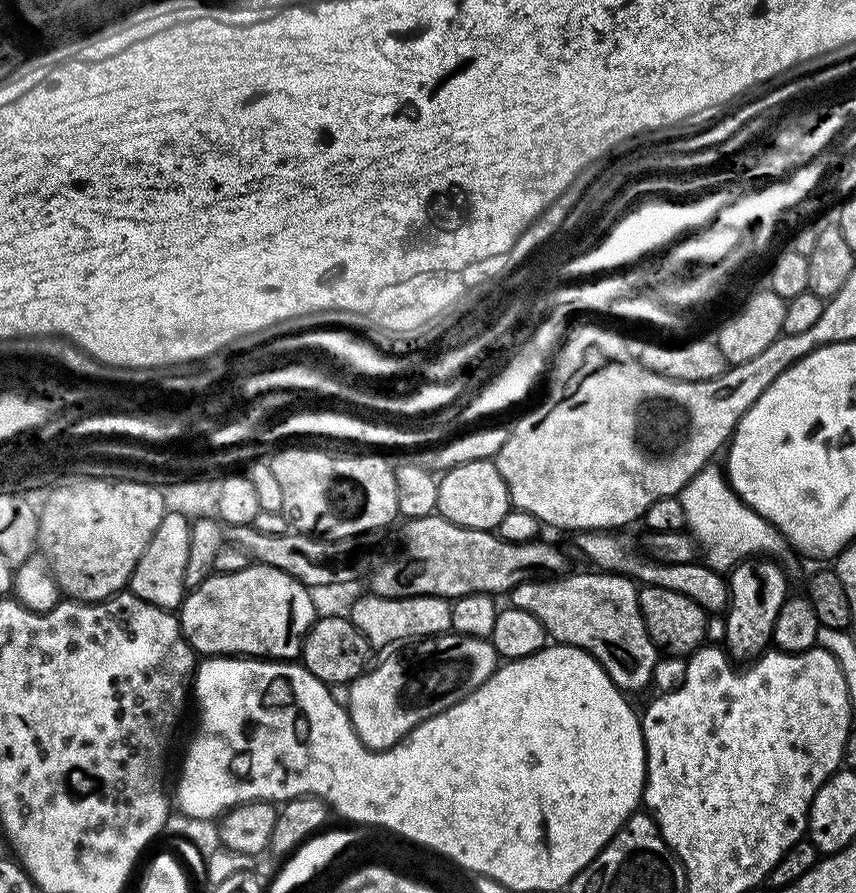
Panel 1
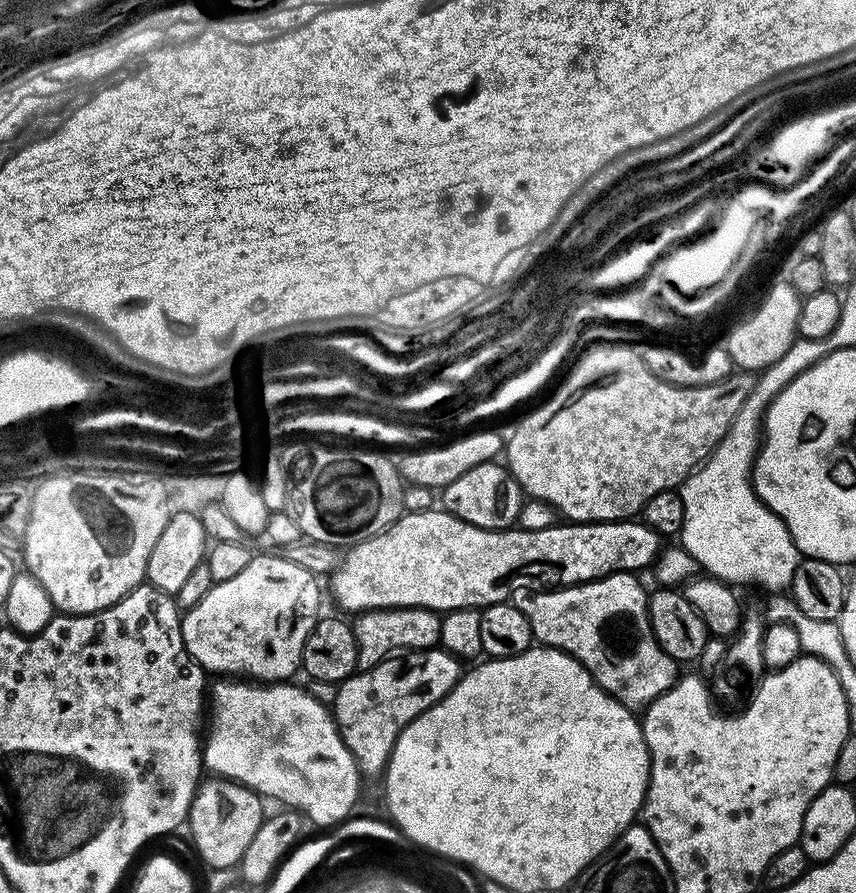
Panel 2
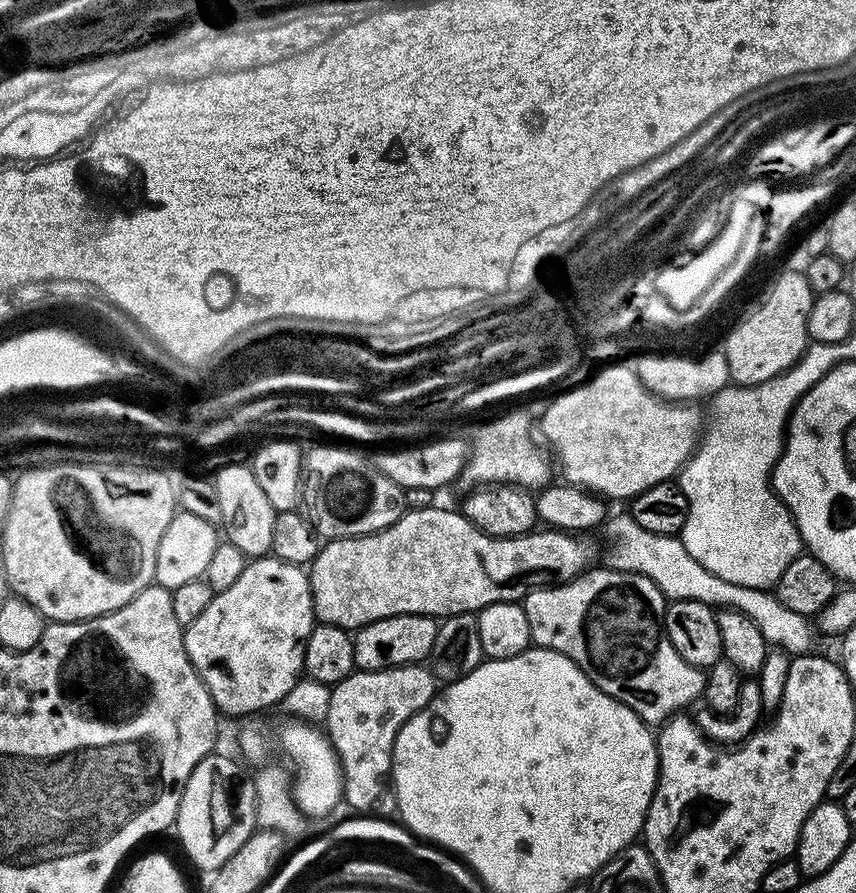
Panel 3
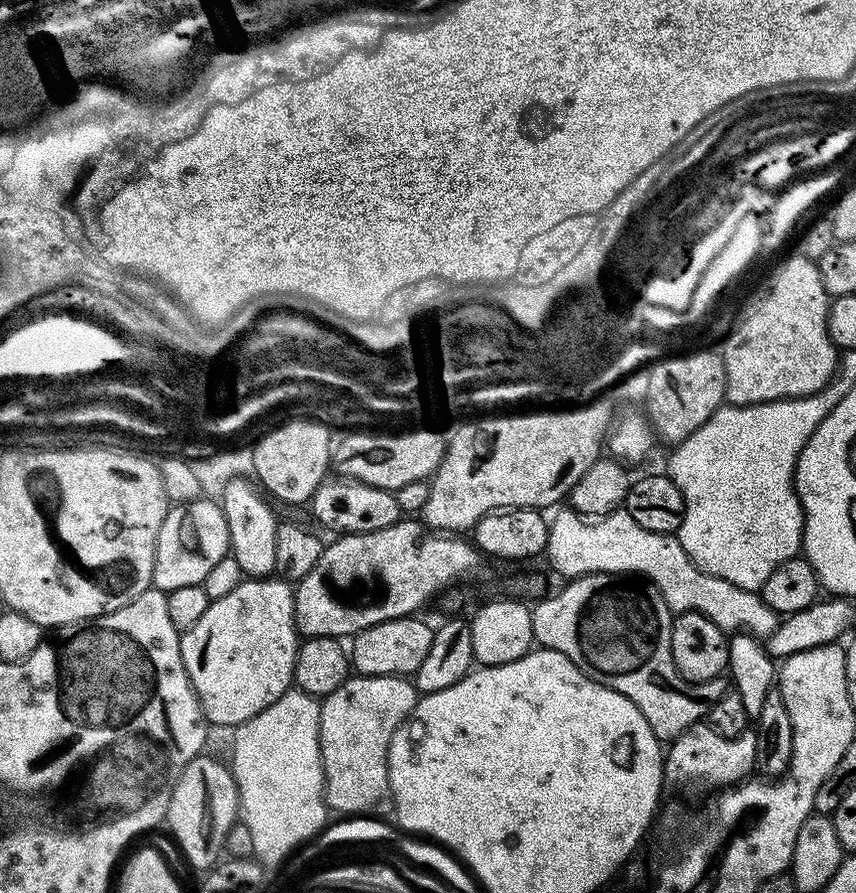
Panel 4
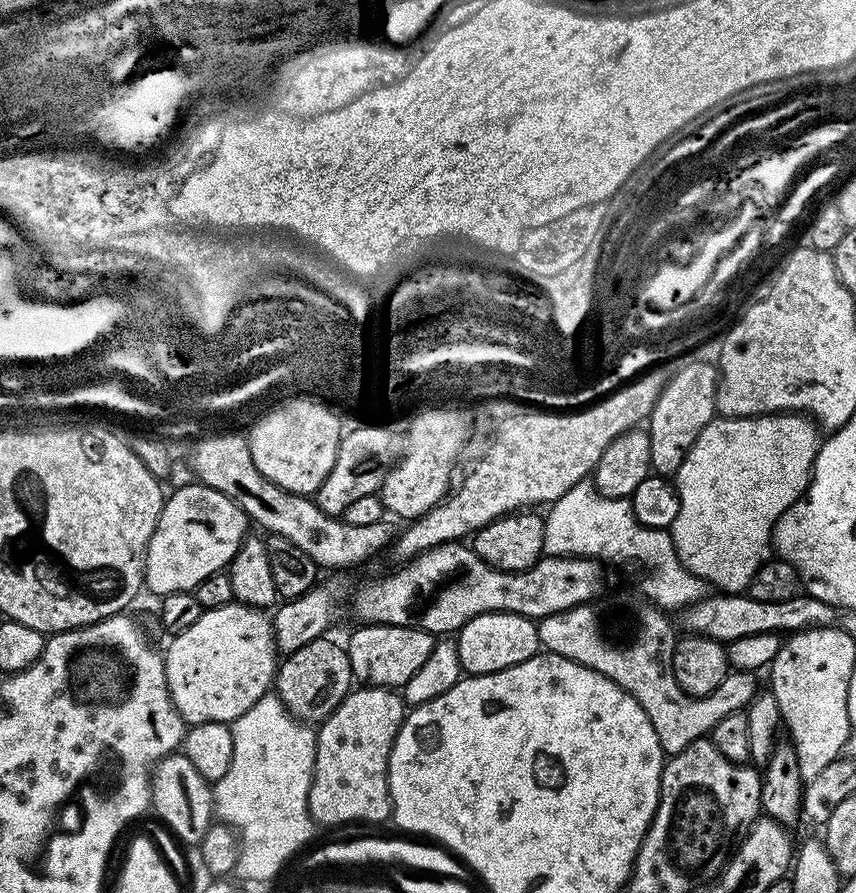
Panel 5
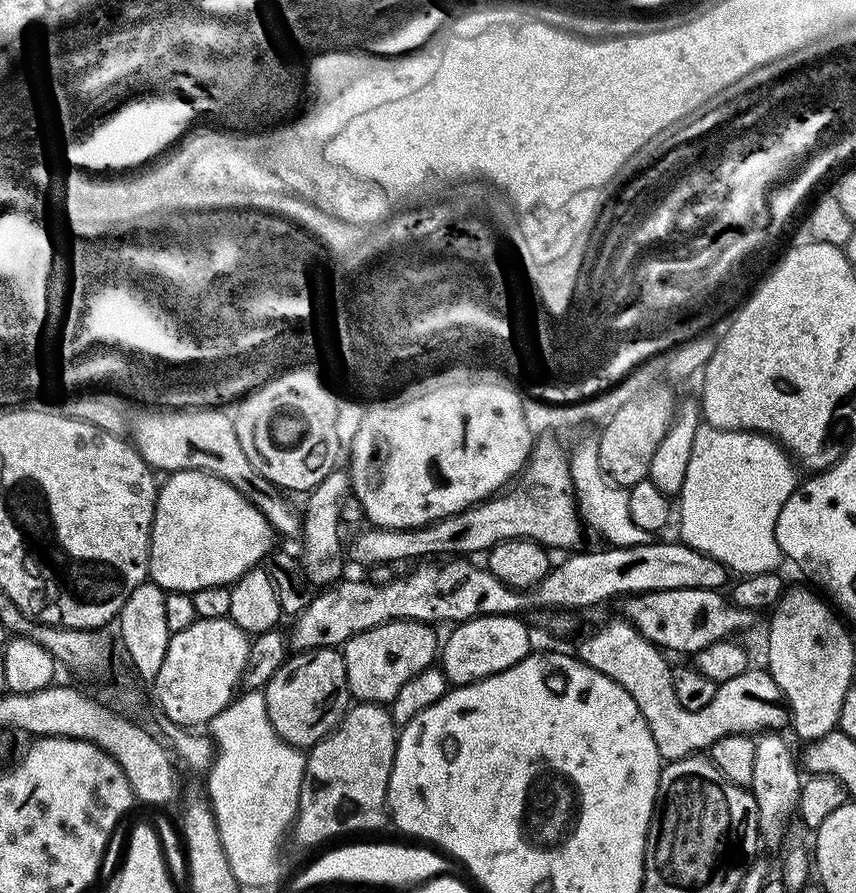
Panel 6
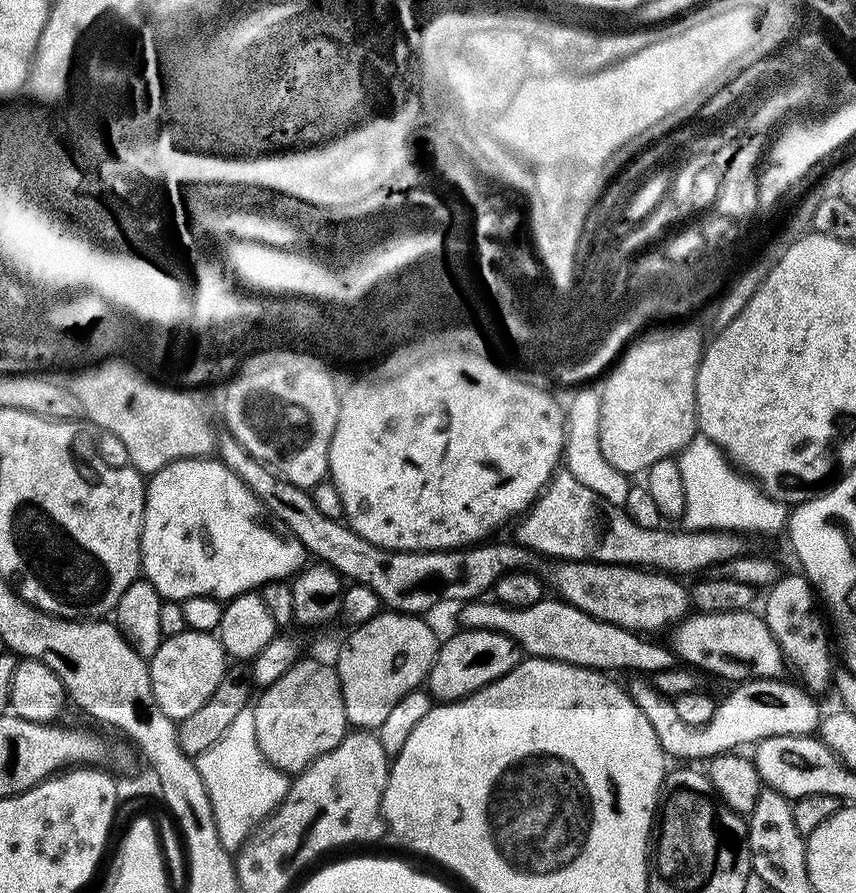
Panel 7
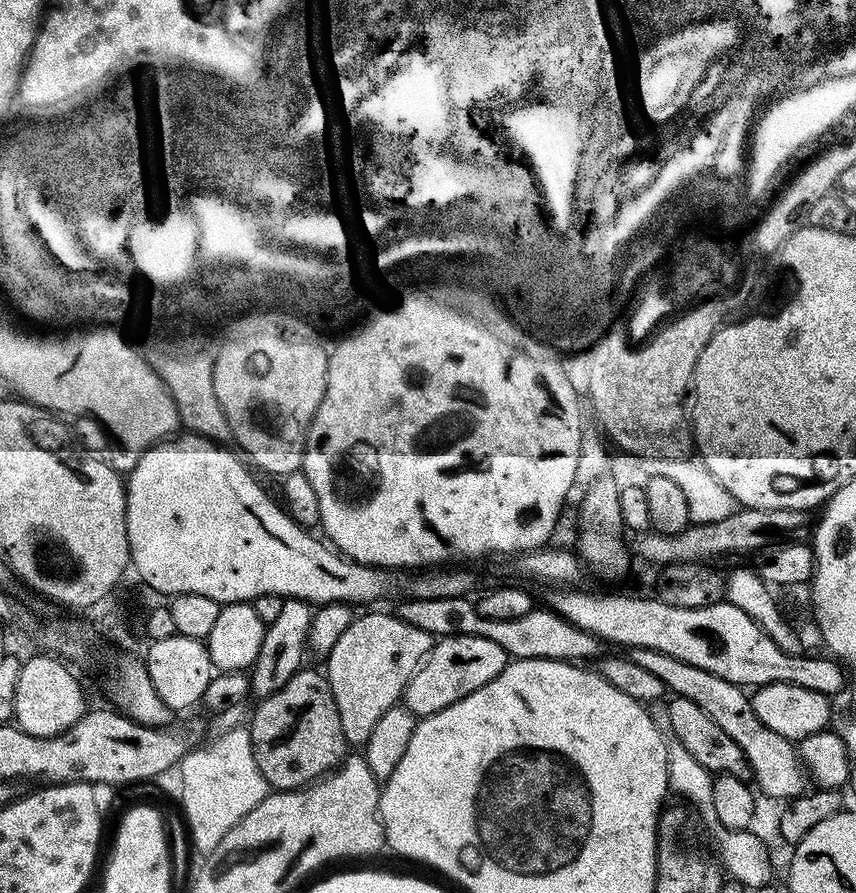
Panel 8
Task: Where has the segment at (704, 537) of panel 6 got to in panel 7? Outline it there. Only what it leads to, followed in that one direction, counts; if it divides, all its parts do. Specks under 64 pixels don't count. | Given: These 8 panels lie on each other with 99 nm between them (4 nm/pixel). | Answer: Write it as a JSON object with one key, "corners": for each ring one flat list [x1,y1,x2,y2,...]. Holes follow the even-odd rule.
{"corners":[[703,434,693,436,690,443,678,453,682,470,682,486,686,486,686,506,683,521,693,531,776,532,785,527,789,509,779,500,770,498,764,489,737,468,717,444]]}

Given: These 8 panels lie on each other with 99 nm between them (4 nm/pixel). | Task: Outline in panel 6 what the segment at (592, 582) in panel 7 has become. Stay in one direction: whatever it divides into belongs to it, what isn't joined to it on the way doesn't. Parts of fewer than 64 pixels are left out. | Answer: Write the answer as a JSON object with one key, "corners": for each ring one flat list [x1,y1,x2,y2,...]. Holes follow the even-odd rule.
{"corners":[[691,588,690,590,654,590,639,592,636,596,625,596,619,601,619,615,634,625,641,634,661,650,695,654,719,640,735,637,735,632,744,632,755,620,757,613,738,606,723,591,714,588]]}

